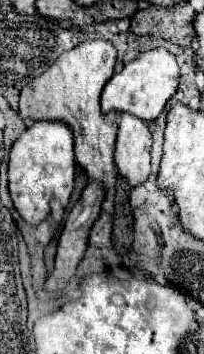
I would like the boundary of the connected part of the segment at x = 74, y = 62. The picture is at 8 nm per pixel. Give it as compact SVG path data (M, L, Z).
M89 39L73 49L65 51L43 75L37 75L21 89L19 115L41 121L57 119L65 121L73 129L75 137L75 159L87 171L91 179L103 183L105 189L115 187L115 163L113 147L117 135L117 113L103 113L99 105L105 83L115 73L117 49L109 39Z

